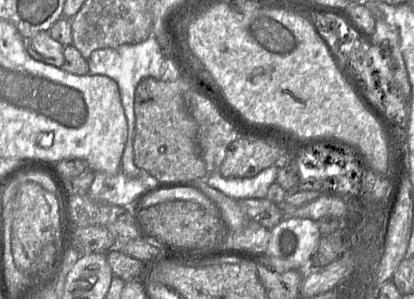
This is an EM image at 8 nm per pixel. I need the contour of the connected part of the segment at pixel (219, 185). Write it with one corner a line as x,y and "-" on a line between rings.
276,165
263,169
254,177
225,178
213,172
205,178
206,183
235,199
265,198
271,184
276,181
279,168

